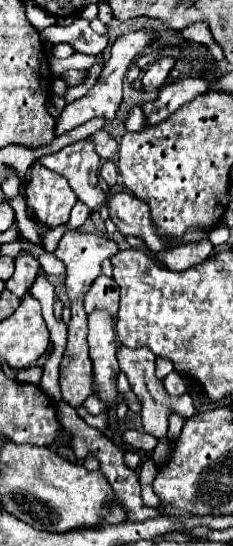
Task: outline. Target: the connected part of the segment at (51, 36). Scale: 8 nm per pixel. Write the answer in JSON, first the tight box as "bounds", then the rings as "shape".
{"bounds":[40,19,108,55],"shape":[[[76,19],[72,25],[52,25],[40,31],[44,43],[70,43],[78,53],[100,55],[108,45],[108,33],[98,35],[92,31],[88,19]]]}

